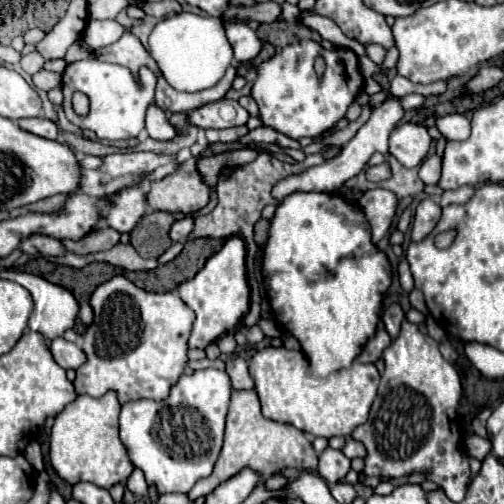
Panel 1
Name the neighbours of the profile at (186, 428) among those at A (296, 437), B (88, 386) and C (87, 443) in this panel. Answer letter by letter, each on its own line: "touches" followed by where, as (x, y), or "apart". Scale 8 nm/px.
A: touches (221, 446)
B: touches (155, 399)
C: touches (121, 440)

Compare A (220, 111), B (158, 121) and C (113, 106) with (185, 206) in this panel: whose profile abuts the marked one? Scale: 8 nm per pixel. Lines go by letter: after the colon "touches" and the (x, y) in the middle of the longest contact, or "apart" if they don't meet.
A: apart
B: apart
C: apart

